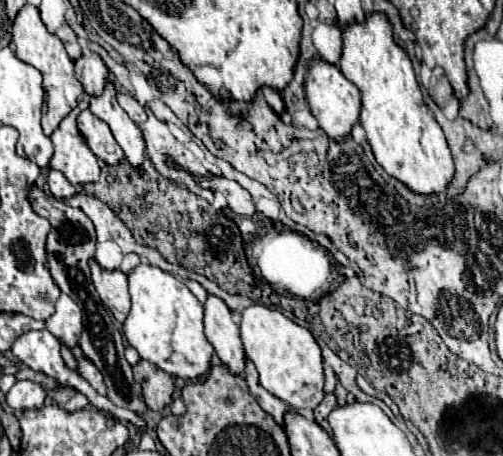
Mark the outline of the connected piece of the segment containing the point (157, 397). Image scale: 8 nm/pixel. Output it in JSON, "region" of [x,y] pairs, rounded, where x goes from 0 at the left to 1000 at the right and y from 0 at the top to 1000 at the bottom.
{"region":[[[278,787],[278,796],[270,796],[262,805],[262,814],[266,814],[266,831],[282,844],[290,888],[302,901],[322,901],[342,879],[346,831],[330,814],[314,809],[282,787]]]}

